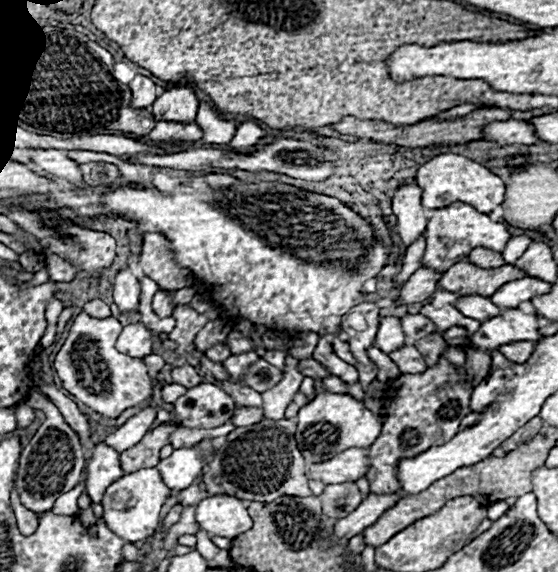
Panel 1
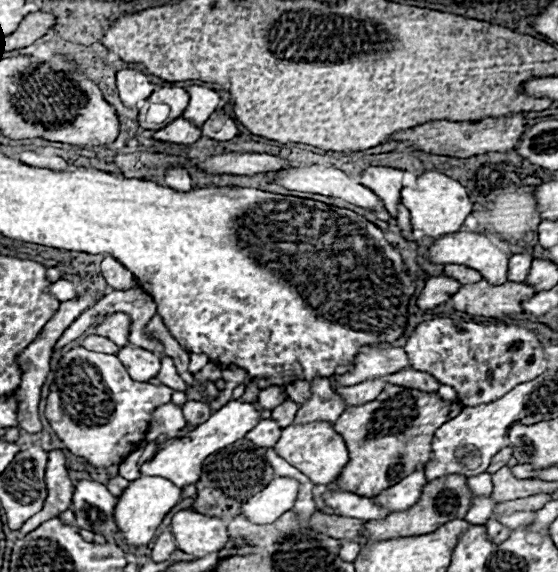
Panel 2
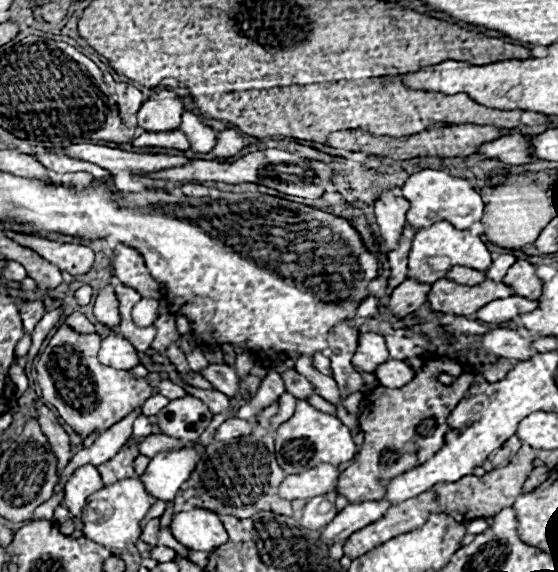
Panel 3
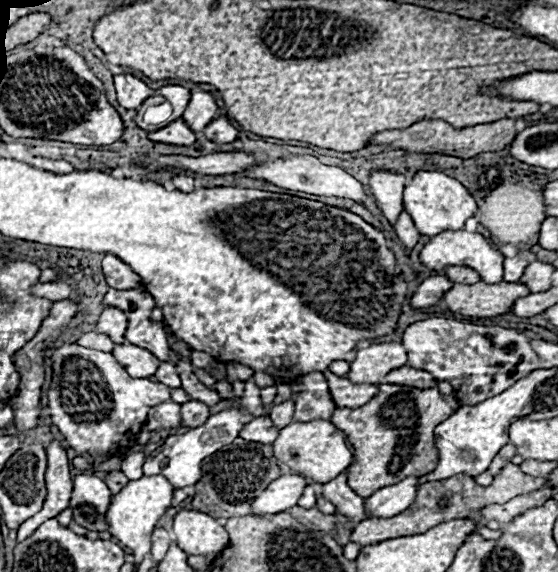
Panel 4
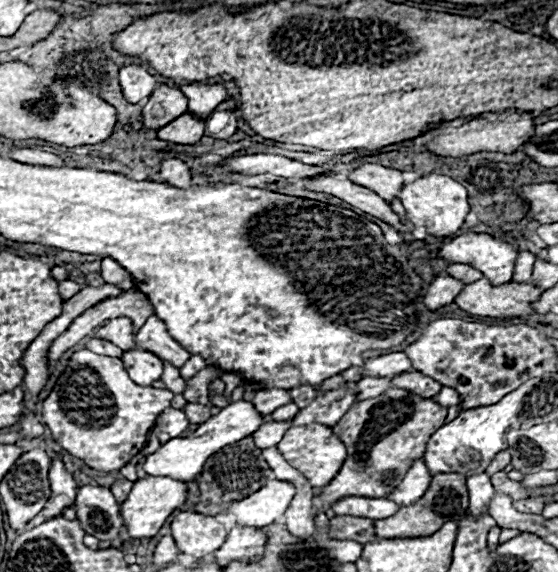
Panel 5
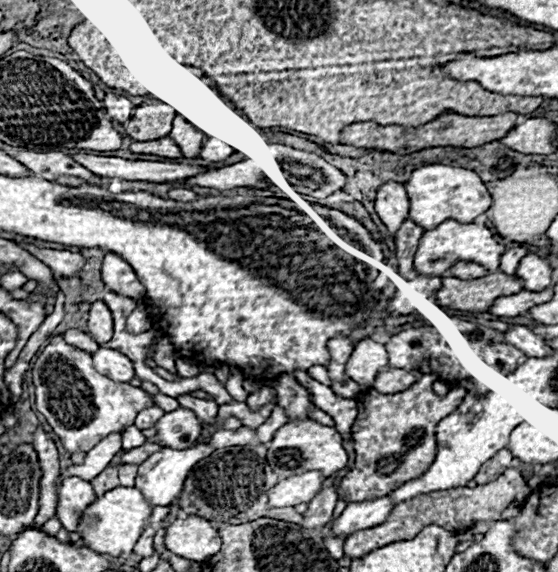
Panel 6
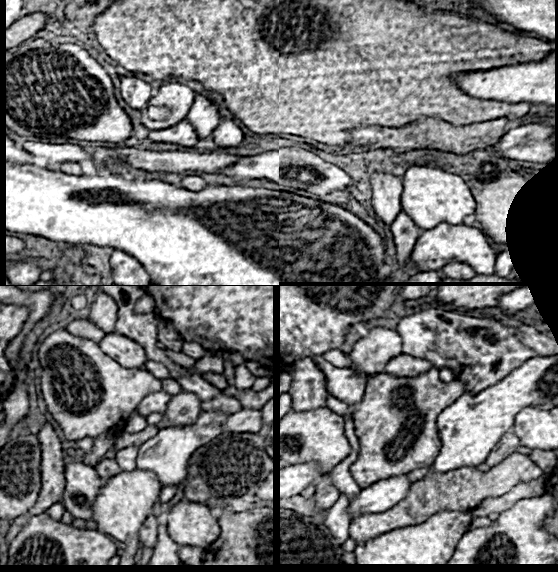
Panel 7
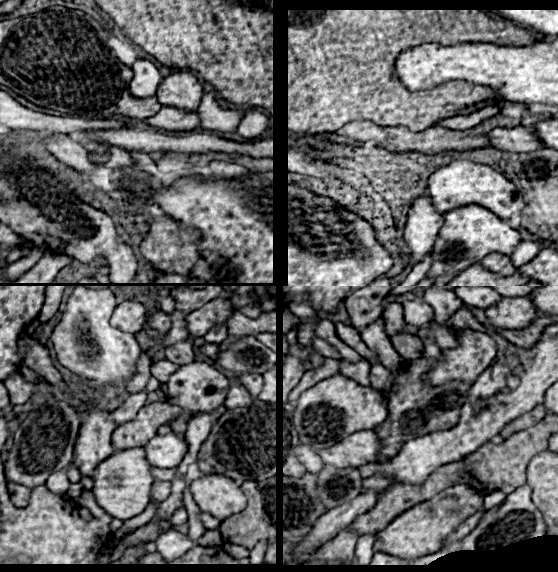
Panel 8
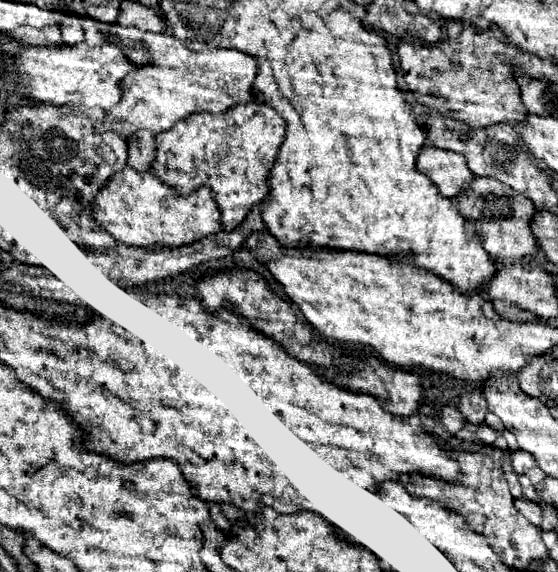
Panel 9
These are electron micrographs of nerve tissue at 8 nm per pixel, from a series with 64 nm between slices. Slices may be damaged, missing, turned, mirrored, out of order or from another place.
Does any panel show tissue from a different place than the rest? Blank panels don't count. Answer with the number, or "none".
9

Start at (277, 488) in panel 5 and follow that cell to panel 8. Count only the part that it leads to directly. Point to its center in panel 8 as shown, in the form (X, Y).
(361, 448)

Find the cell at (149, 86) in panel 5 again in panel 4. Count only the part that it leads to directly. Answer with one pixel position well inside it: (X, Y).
(131, 93)

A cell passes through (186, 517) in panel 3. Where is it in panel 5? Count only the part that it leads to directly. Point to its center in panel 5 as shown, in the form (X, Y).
(199, 535)

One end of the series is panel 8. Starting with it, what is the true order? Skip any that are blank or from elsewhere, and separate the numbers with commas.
8, 1, 3, 6, 7, 4, 2, 5

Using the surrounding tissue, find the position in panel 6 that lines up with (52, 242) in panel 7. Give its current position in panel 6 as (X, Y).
(42, 247)

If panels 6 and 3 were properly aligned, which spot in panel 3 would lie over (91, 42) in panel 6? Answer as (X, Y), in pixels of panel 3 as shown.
(105, 28)

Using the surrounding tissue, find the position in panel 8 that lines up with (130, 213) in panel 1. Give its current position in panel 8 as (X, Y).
(129, 195)

